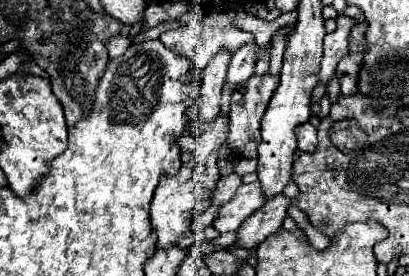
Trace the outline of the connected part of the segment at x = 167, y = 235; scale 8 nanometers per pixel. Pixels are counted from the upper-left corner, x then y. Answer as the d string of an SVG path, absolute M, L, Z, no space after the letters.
M184 163L176 175L165 176L162 177L162 183L158 183L154 197L152 197L152 205L150 205L150 219L152 219L156 239L158 239L158 247L174 245L174 243L178 243L178 239L182 235L186 235L190 231L192 215L194 215L194 207L196 207L196 193L200 189L198 177L192 173L192 165L188 165L188 163Z

